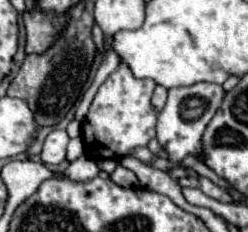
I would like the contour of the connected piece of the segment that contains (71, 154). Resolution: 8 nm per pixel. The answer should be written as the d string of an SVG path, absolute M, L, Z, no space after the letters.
M76 137L76 139L70 139L70 143L68 143L68 155L66 155L66 159L68 161L74 161L74 159L78 159L78 157L82 157L84 155L84 141L80 139L80 137Z

